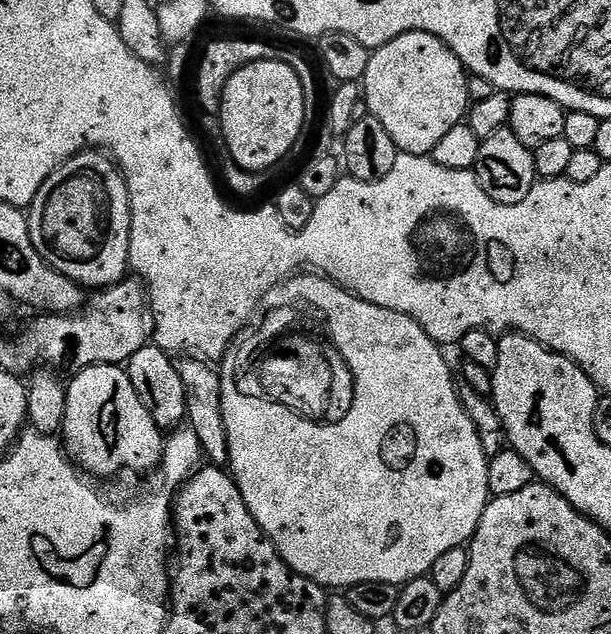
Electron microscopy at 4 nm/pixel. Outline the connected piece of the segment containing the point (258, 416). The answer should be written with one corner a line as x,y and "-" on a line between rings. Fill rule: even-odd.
304,274
298,280
300,292
311,297
312,301
324,308
328,318
332,319
332,331
336,342
344,349
345,356
356,368
356,384
352,397
356,399
356,408
352,408
352,416
340,424
340,428
323,428
314,420
294,414
281,404
273,404
271,400
259,400
242,394
236,388
235,375
228,374
222,379
222,422
226,422
226,438
228,439
229,469
233,479
246,502
246,510
254,514
254,522
266,534
268,541
278,550
278,554
291,568
299,574
313,580
325,590
347,590
362,582
386,582
403,586
416,580
419,576
428,576
434,562
446,554
446,550
465,547
476,532
478,522
486,510
490,493
488,490
488,462
490,457
482,450
482,438
478,430
474,430
474,422
470,422
470,414
462,406
458,398
457,377
452,377
452,368
443,356
441,345
430,339
426,330
414,322
406,314
398,314
394,310
386,310
382,306
374,306
362,298
358,298
347,288
341,288
335,280
329,280
320,274

